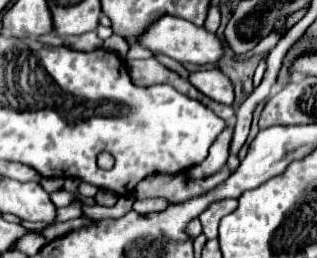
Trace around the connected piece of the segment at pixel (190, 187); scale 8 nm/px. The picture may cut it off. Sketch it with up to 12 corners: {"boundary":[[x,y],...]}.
{"boundary":[[224,167],[200,181],[182,173],[146,177],[136,199],[162,197],[184,203],[222,185],[230,177]]}

